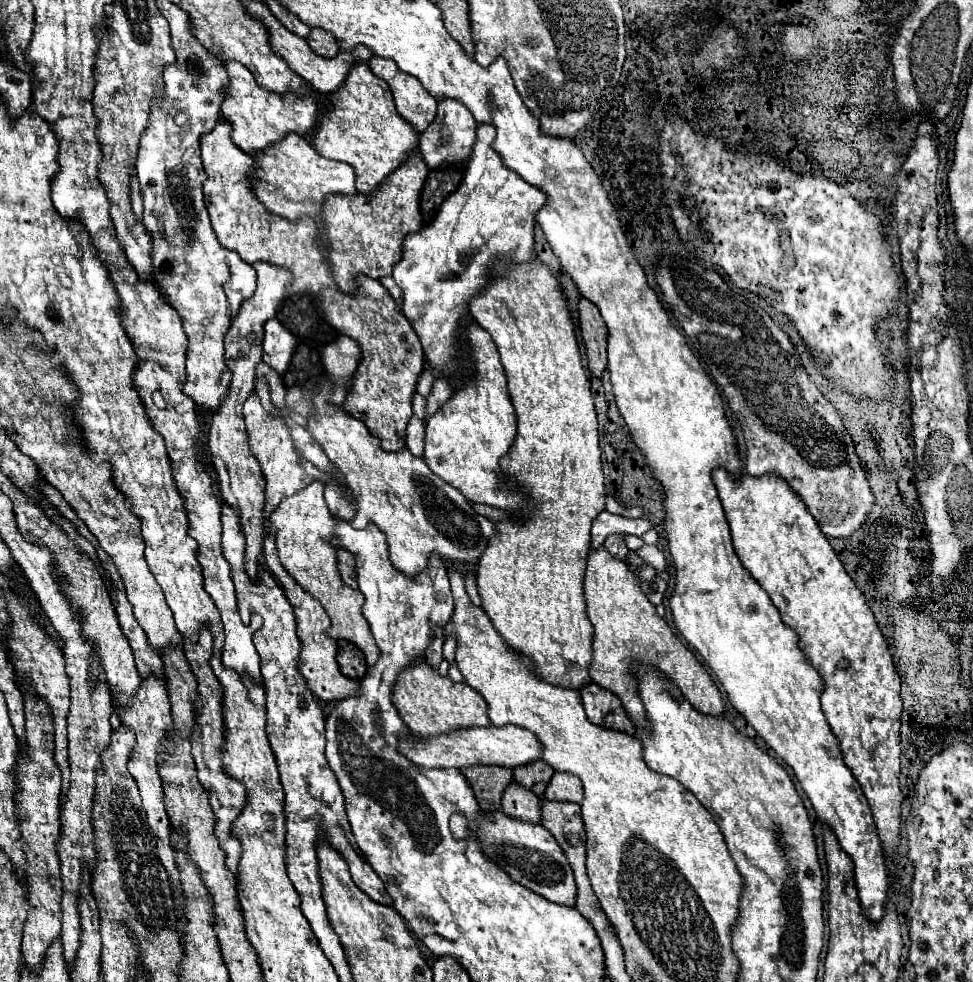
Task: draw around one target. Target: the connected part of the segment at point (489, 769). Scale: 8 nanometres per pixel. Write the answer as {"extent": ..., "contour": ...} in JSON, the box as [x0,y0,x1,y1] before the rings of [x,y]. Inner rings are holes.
{"extent":[462,766,512,812],"contour":[[[472,766],[462,774],[470,782],[474,796],[484,812],[496,812],[502,806],[502,794],[512,782],[512,770],[498,766]]]}

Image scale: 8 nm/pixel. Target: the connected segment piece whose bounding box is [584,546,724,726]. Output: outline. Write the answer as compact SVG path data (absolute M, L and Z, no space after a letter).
M604 546L590 548L586 574L584 574L584 598L586 598L586 614L594 626L594 658L590 664L590 676L602 688L608 688L620 696L628 716L636 726L644 726L646 716L642 710L642 702L638 698L636 680L628 674L632 660L642 660L660 668L672 682L678 684L686 700L704 714L720 714L724 712L722 696L718 700L718 688L714 686L710 674L696 660L696 656L678 640L678 636L670 630L664 618L656 614L654 604L640 588L640 580L626 562L610 556Z

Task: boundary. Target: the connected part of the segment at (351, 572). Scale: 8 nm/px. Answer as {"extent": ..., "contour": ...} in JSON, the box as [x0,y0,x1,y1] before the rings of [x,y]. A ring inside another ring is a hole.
{"extent":[338,548,358,588],"contour":[[[346,548],[338,550],[338,568],[340,568],[342,580],[350,588],[356,588],[358,586],[358,582],[356,582],[356,560],[354,560],[352,552],[346,552]]]}

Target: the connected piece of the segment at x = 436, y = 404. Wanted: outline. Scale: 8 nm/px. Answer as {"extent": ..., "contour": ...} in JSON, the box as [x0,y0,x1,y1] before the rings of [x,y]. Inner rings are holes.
{"extent":[424,378,456,420],"contour":[[[438,378],[436,382],[434,382],[434,388],[432,388],[432,392],[430,392],[430,396],[426,398],[428,400],[428,416],[424,418],[424,420],[428,420],[452,394],[454,394],[456,390],[446,382],[446,380],[442,380],[442,378]]]}

